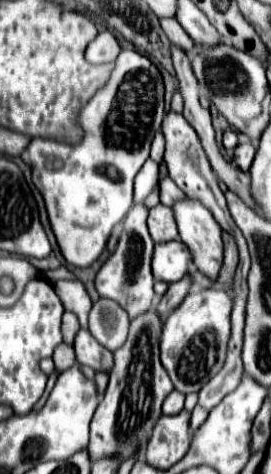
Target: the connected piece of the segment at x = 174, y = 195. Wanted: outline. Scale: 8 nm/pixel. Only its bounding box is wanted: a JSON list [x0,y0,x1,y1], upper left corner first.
[159,176,183,206]

